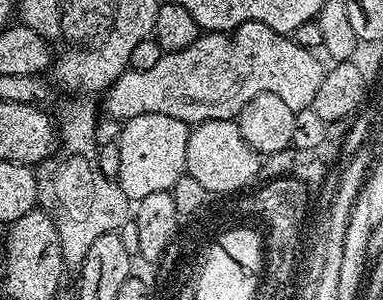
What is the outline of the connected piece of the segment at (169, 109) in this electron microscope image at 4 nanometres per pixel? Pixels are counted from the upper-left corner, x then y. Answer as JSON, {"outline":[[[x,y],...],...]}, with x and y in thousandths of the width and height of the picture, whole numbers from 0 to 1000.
{"outline":[[[627,73],[606,100],[564,100],[520,110],[517,130],[491,160],[446,180],[426,177],[420,200],[397,227],[342,233],[332,227],[274,307],[272,367],[285,390],[337,400],[379,380],[460,387],[460,400],[514,413],[543,400],[611,400],[661,323],[681,310],[731,320],[770,373],[799,373],[820,350],[825,307],[836,307],[846,220],[830,210],[833,183],[783,160],[765,123],[700,93],[676,73]]]}

